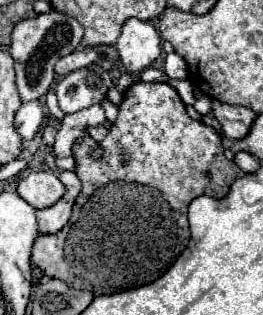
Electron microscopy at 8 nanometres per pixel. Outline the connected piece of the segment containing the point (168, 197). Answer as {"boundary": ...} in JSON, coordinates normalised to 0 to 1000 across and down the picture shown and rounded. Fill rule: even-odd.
{"boundary":[[[502,263],[494,283],[479,289],[456,340],[449,340],[449,378],[441,390],[426,397],[418,422],[395,435],[395,448],[380,454],[380,467],[395,473],[395,492],[380,505],[357,505],[342,492],[342,479],[373,460],[342,429],[312,435],[304,448],[281,454],[274,467],[274,492],[289,505],[289,556],[304,562],[312,575],[312,606],[281,644],[281,670],[274,670],[274,689],[266,702],[251,708],[251,721],[236,733],[221,733],[213,746],[144,746],[144,759],[129,765],[129,790],[122,790],[122,829],[183,873],[183,879],[205,879],[205,886],[236,886],[243,898],[259,898],[266,911],[281,917],[312,917],[312,924],[342,924],[357,937],[418,937],[418,930],[449,930],[449,924],[487,924],[487,917],[517,917],[517,911],[540,911],[555,898],[578,898],[593,892],[608,873],[624,873],[654,835],[677,822],[677,810],[707,790],[715,765],[722,765],[722,727],[715,727],[715,644],[753,625],[753,619],[798,619],[798,625],[852,625],[882,587],[890,568],[920,562],[928,543],[867,511],[852,498],[852,467],[844,467],[844,435],[821,422],[814,403],[791,403],[776,397],[768,384],[738,384],[722,378],[722,365],[707,359],[707,333],[692,327],[677,289],[639,270],[639,263]]]}

